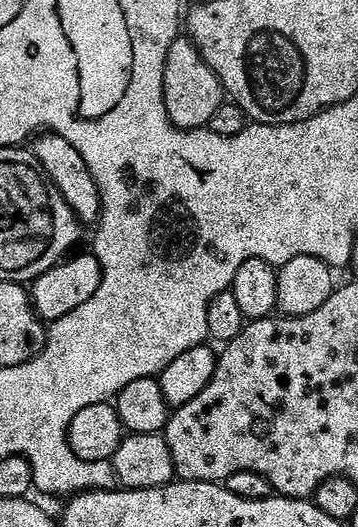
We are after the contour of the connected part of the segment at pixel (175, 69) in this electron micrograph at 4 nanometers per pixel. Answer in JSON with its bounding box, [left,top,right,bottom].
[163,37,226,131]

